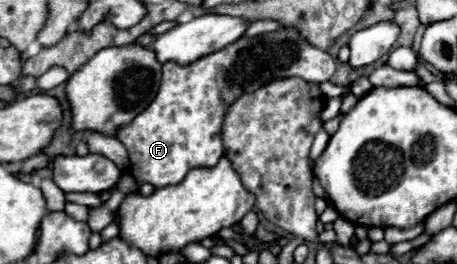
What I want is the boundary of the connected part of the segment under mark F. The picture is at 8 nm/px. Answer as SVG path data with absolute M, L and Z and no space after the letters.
M278 28L276 32L252 38L242 36L226 48L186 66L166 62L154 102L114 134L128 150L130 174L136 180L136 188L144 182L164 188L182 182L192 168L214 166L224 154L220 134L224 114L240 94L258 90L276 78L302 78L320 84L330 80L334 70L334 58L312 46L296 28Z

